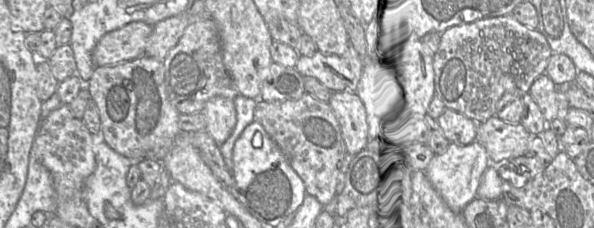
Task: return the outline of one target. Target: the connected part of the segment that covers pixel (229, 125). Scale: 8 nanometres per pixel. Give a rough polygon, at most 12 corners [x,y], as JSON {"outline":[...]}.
{"outline":[[212,97],[200,113],[220,147],[237,122],[234,99]]}

